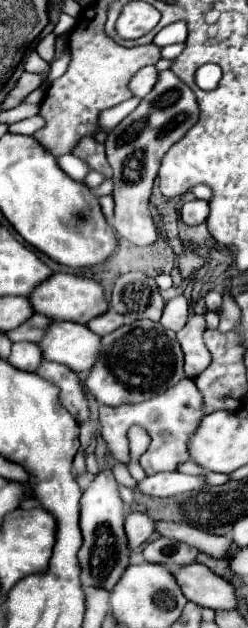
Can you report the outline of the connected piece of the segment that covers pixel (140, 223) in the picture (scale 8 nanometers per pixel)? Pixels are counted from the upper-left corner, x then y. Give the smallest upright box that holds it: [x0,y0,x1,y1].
[105,71,199,247]

